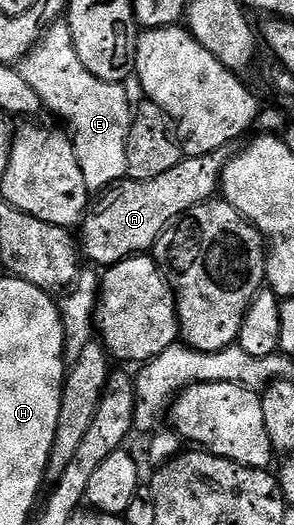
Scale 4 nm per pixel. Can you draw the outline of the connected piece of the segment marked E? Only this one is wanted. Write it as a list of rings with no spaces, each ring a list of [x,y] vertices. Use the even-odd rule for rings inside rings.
[[[66,21],[46,28],[42,39],[21,60],[17,69],[37,92],[37,97],[49,101],[50,106],[52,103],[56,113],[63,115],[64,121],[68,123],[66,126],[88,192],[102,193],[126,179],[127,142],[133,118],[131,95],[126,91],[126,86],[116,85],[113,81],[101,81],[101,77],[93,77],[93,73],[81,65],[81,57],[77,57],[77,49],[73,49],[73,33],[69,33]]]

